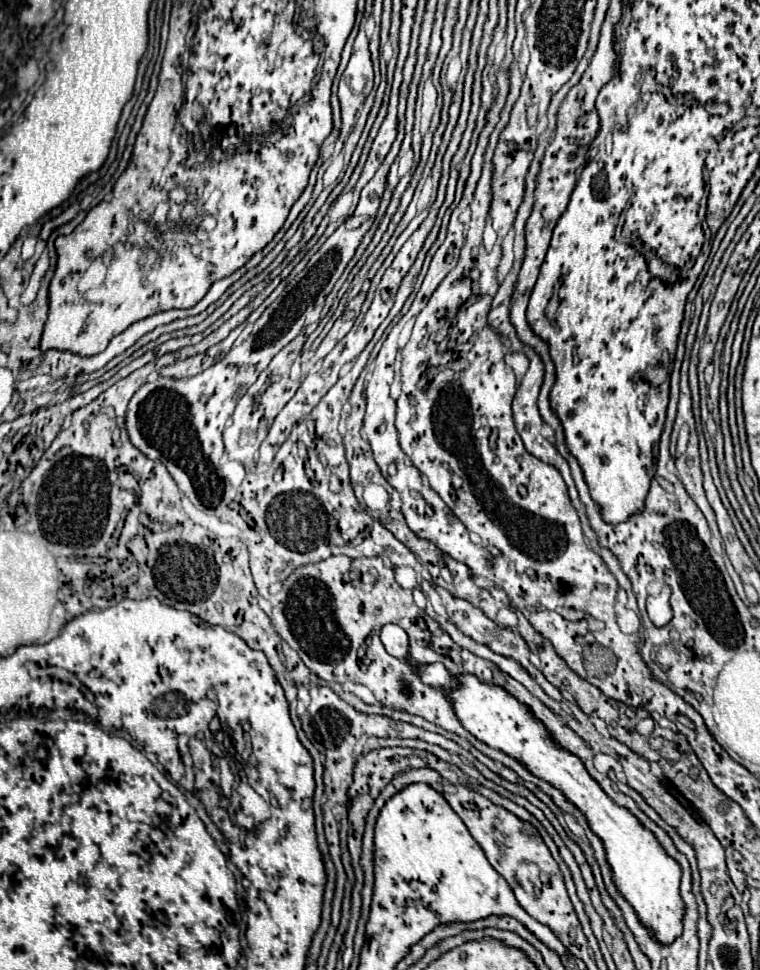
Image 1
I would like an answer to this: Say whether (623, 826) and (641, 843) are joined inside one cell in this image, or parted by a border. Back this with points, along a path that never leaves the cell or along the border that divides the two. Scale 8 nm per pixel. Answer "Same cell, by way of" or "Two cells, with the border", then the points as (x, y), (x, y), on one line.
Same cell, by way of (632, 834)

